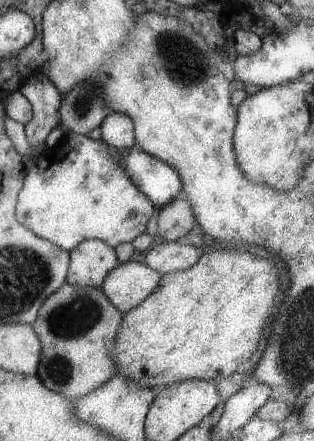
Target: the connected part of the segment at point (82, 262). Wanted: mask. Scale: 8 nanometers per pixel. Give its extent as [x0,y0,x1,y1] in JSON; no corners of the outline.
[65,239,119,288]

